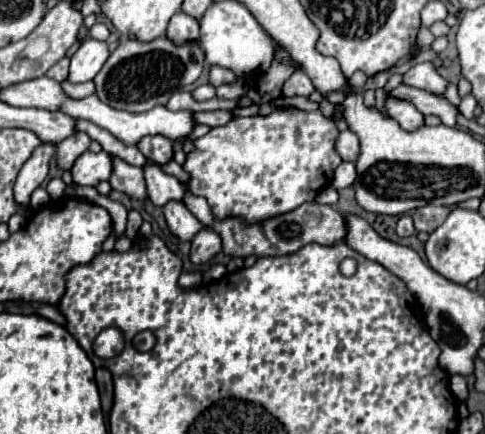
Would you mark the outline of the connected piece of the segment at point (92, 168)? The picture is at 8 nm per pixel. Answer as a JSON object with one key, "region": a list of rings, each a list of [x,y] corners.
{"region":[[[84,151],[72,165],[70,175],[78,185],[98,185],[110,177],[110,155],[106,151],[90,153]]]}

